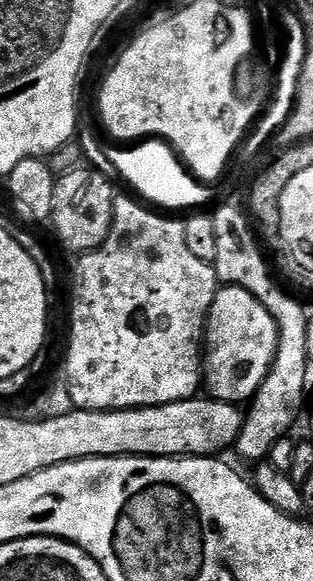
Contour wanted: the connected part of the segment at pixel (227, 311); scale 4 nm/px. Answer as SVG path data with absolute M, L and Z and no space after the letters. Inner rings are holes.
M222 286L215 294L205 332L203 383L208 396L236 405L254 398L272 367L278 347L279 329L269 311L247 290Z

